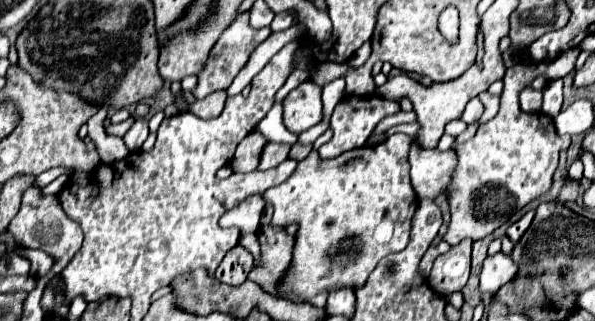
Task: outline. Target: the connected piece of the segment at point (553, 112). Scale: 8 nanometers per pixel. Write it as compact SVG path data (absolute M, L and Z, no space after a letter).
M563 79L549 80L544 89L544 103L542 103L542 113L556 117L560 113L563 104Z

